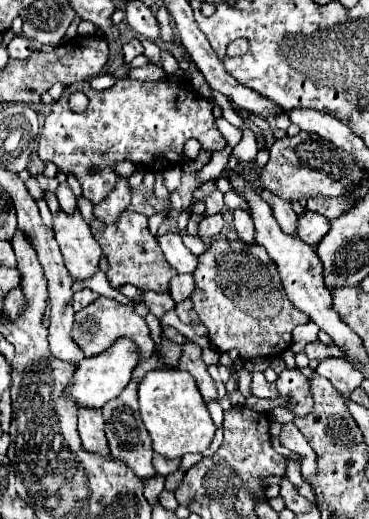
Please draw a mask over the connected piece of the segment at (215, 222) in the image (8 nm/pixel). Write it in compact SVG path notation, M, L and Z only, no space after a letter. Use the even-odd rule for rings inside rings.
M221 214L203 218L199 222L199 236L201 238L213 238L213 236L217 236L221 232L221 228L223 228L223 216Z

